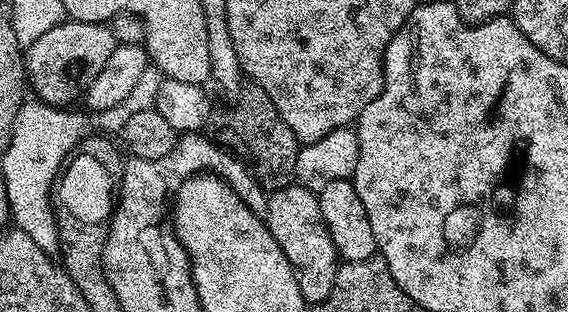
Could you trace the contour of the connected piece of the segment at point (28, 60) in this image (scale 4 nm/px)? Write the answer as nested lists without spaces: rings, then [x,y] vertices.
[[[63,21],[56,24],[25,48],[24,62],[29,90],[44,103],[69,108],[73,99],[83,98],[86,87],[97,77],[100,69],[108,65],[108,57],[112,57],[118,44],[106,23]]]

